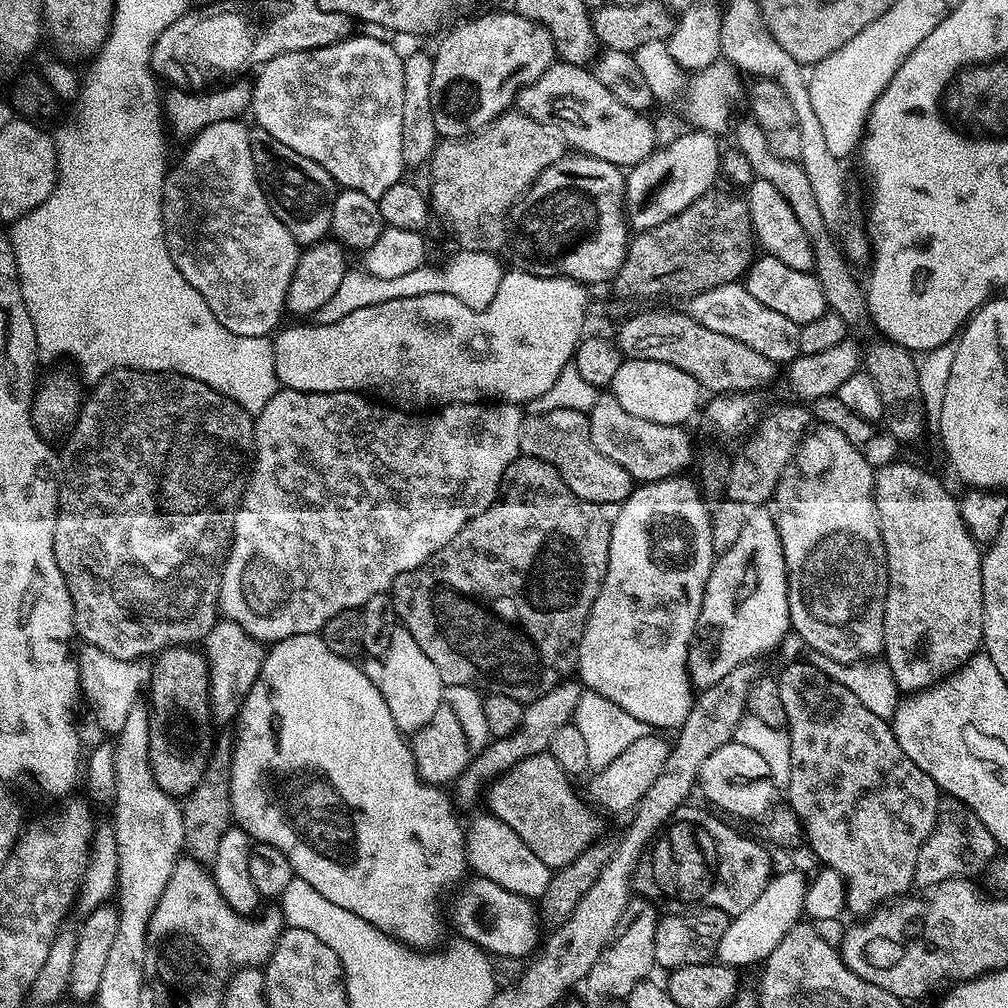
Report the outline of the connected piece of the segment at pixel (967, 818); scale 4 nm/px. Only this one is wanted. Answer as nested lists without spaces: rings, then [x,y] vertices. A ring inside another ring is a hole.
[[[941,799],[940,813],[926,842],[918,850],[918,862],[914,862],[914,881],[917,885],[931,886],[946,878],[962,876],[975,877],[975,872],[983,873],[993,860],[997,859],[996,839],[982,826],[982,822],[959,800]]]

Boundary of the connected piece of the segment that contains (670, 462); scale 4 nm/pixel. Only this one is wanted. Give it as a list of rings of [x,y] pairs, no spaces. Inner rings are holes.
[[[611,391],[599,393],[592,410],[587,413],[590,438],[594,446],[610,462],[618,462],[636,482],[670,480],[681,475],[680,472],[692,460],[692,444],[685,430],[679,424],[659,424],[646,418],[634,418],[630,410],[622,410],[622,402]]]

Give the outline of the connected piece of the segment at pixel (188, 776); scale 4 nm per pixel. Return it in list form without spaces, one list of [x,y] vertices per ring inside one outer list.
[[[192,646],[166,648],[155,660],[156,668],[154,664],[154,671],[150,676],[150,770],[154,774],[154,782],[162,786],[167,796],[183,798],[194,790],[194,786],[198,786],[208,765],[208,757],[214,751],[214,721],[212,712],[208,709],[208,661],[204,659],[203,651]]]

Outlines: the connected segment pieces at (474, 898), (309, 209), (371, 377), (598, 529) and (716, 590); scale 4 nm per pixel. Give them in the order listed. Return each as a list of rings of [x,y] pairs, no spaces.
[[[473,875],[471,879],[465,879],[455,889],[456,897],[452,900],[452,924],[460,931],[457,933],[493,957],[526,955],[536,944],[538,929],[538,912],[533,901],[498,886],[498,882],[490,882],[485,876]]]
[[[259,126],[248,133],[250,150],[256,167],[256,177],[260,179],[262,190],[266,194],[266,202],[270,202],[270,210],[290,230],[297,245],[317,244],[332,231],[332,215],[338,185],[318,162],[298,154],[298,150],[290,150],[290,146],[282,146],[274,134],[266,134]]]
[[[509,271],[498,286],[498,294],[494,294],[494,302],[483,312],[470,310],[458,298],[450,294],[422,294],[414,298],[394,298],[390,302],[382,302],[378,306],[366,306],[362,310],[354,310],[333,324],[319,322],[300,322],[293,328],[281,327],[272,340],[274,350],[274,370],[285,388],[302,390],[303,392],[354,392],[373,388],[385,401],[391,402],[401,410],[416,414],[421,410],[435,410],[446,404],[474,404],[477,402],[507,402],[523,405],[531,402],[539,395],[546,394],[564,368],[569,365],[564,360],[564,281],[565,276],[536,276],[532,272]]]
[[[520,454],[504,472],[500,491],[489,508],[482,510],[482,514],[470,518],[470,522],[466,522],[466,526],[462,526],[462,530],[458,530],[458,534],[454,534],[454,538],[450,538],[450,542],[446,542],[446,546],[442,546],[442,550],[435,552],[426,562],[394,578],[390,595],[394,602],[396,619],[414,636],[414,640],[418,642],[426,657],[434,662],[444,686],[453,684],[483,690],[485,693],[506,694],[527,706],[533,700],[542,698],[542,694],[554,690],[554,686],[565,683],[571,677],[568,676],[571,672],[573,675],[578,664],[580,639],[590,610],[602,590],[602,582],[608,569],[612,526],[609,517],[604,517],[604,512],[605,509],[601,505],[583,500],[573,494],[570,486],[566,486],[562,474],[553,464]]]
[[[756,506],[749,511],[746,526],[742,526],[742,534],[738,534],[738,542],[734,542],[730,550],[719,553],[710,570],[702,598],[702,610],[696,623],[696,641],[688,651],[688,678],[697,689],[714,686],[740,665],[747,665],[759,656],[774,651],[783,642],[784,635],[789,635],[788,575],[784,551],[776,517],[766,509],[764,506]]]

